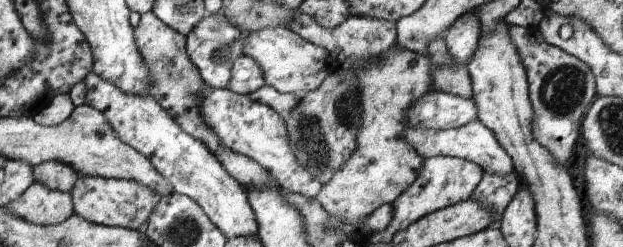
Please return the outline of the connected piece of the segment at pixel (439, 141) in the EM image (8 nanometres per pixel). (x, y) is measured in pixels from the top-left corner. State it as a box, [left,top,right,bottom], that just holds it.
[401,119,514,175]

